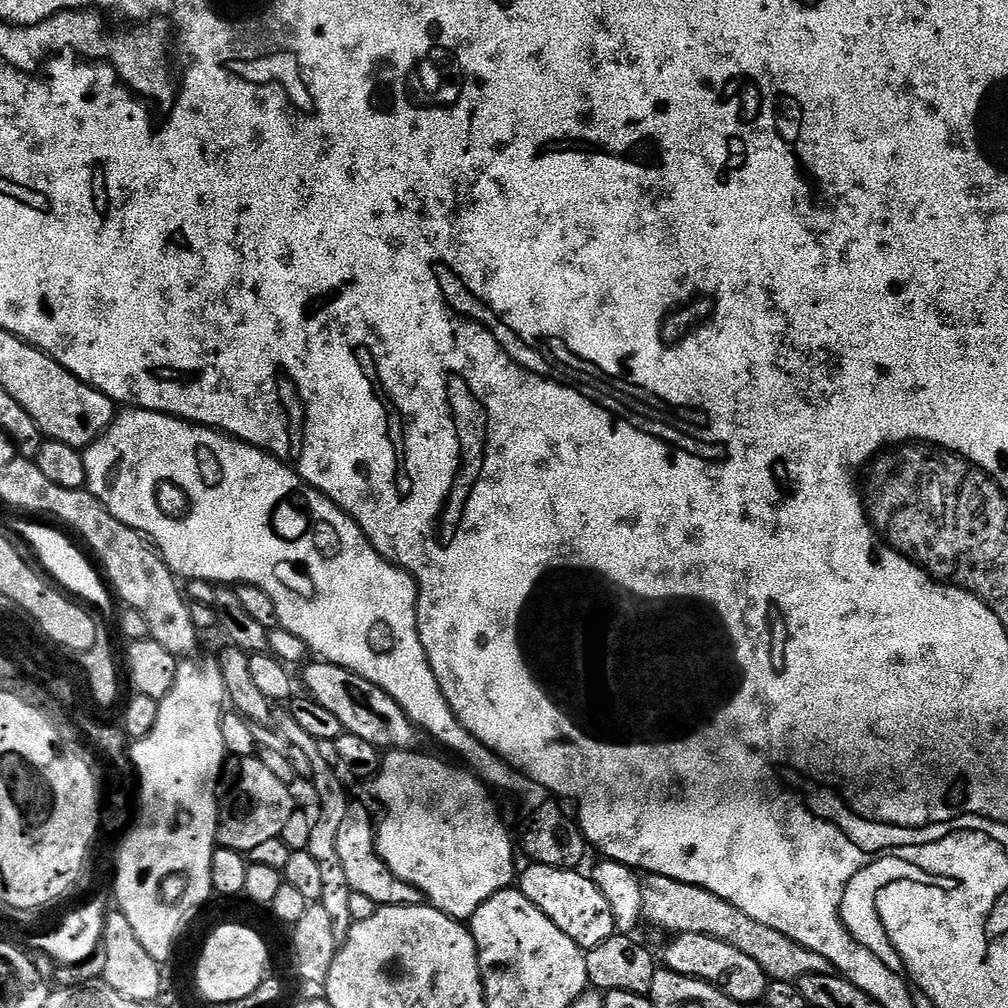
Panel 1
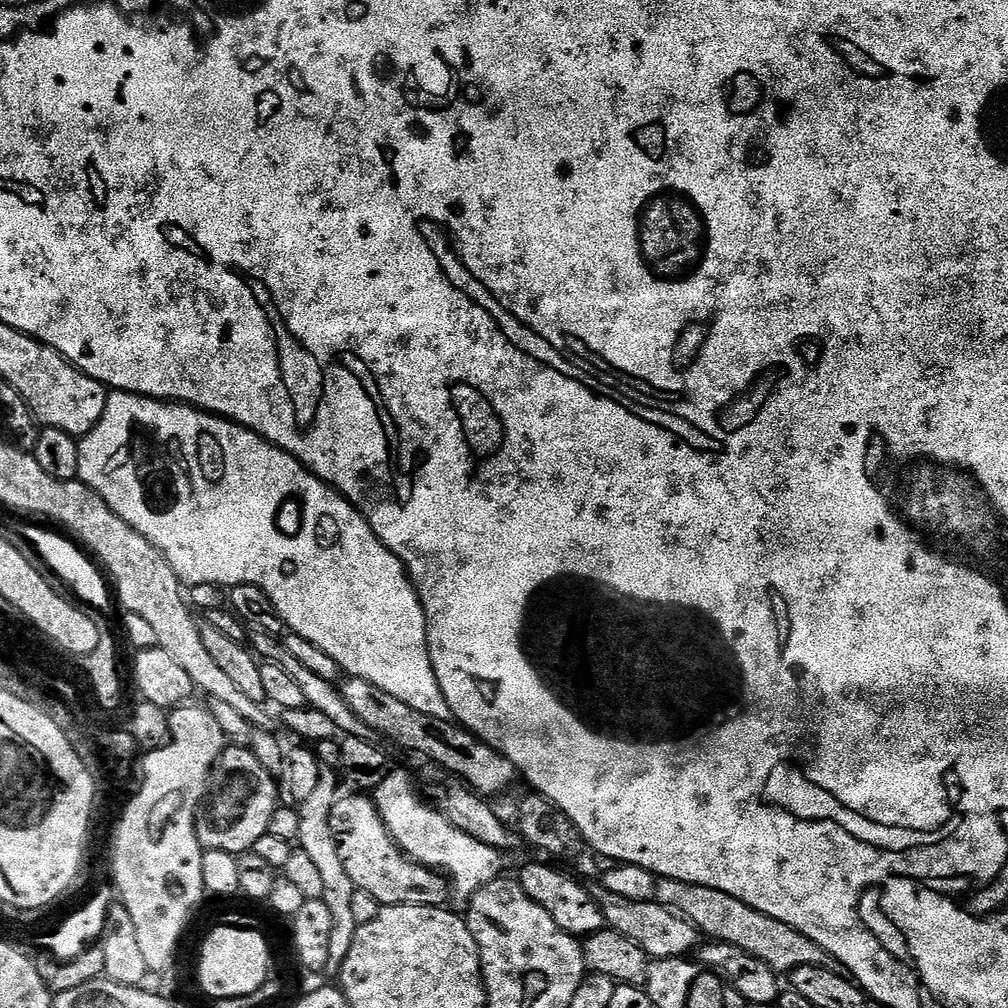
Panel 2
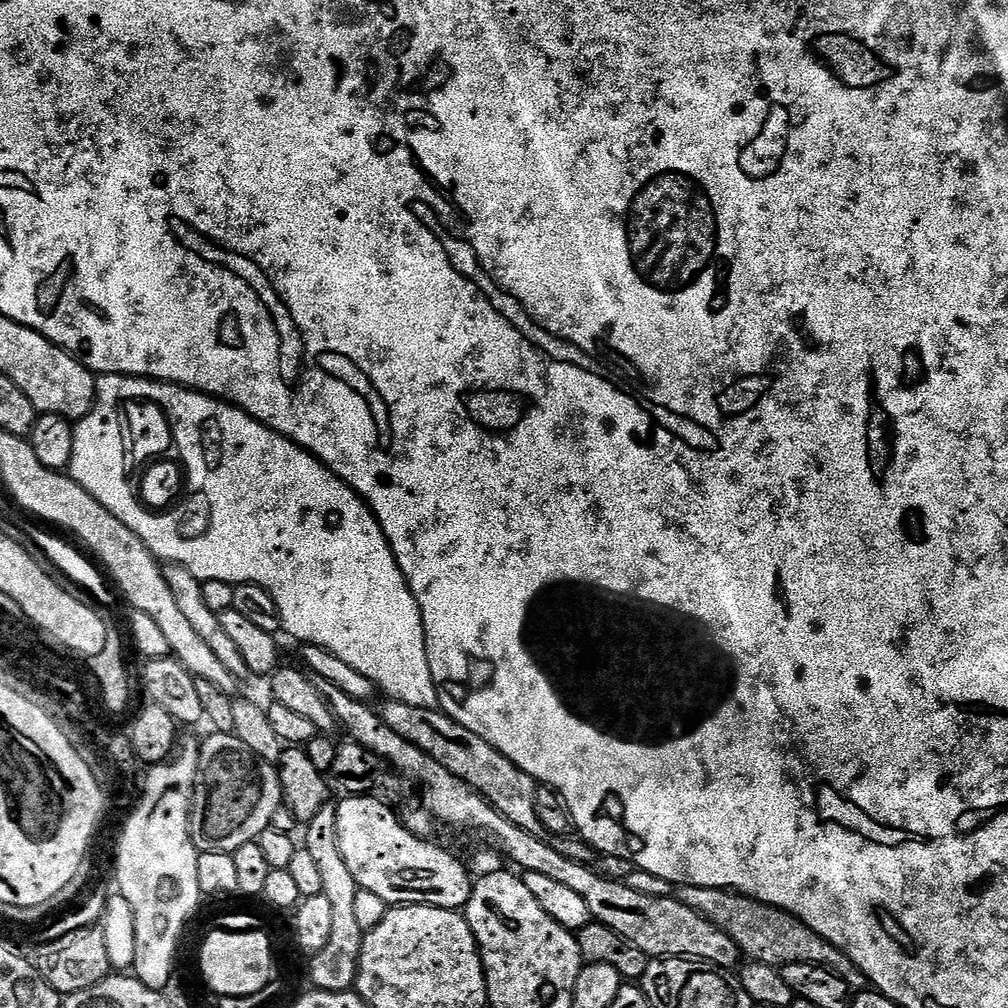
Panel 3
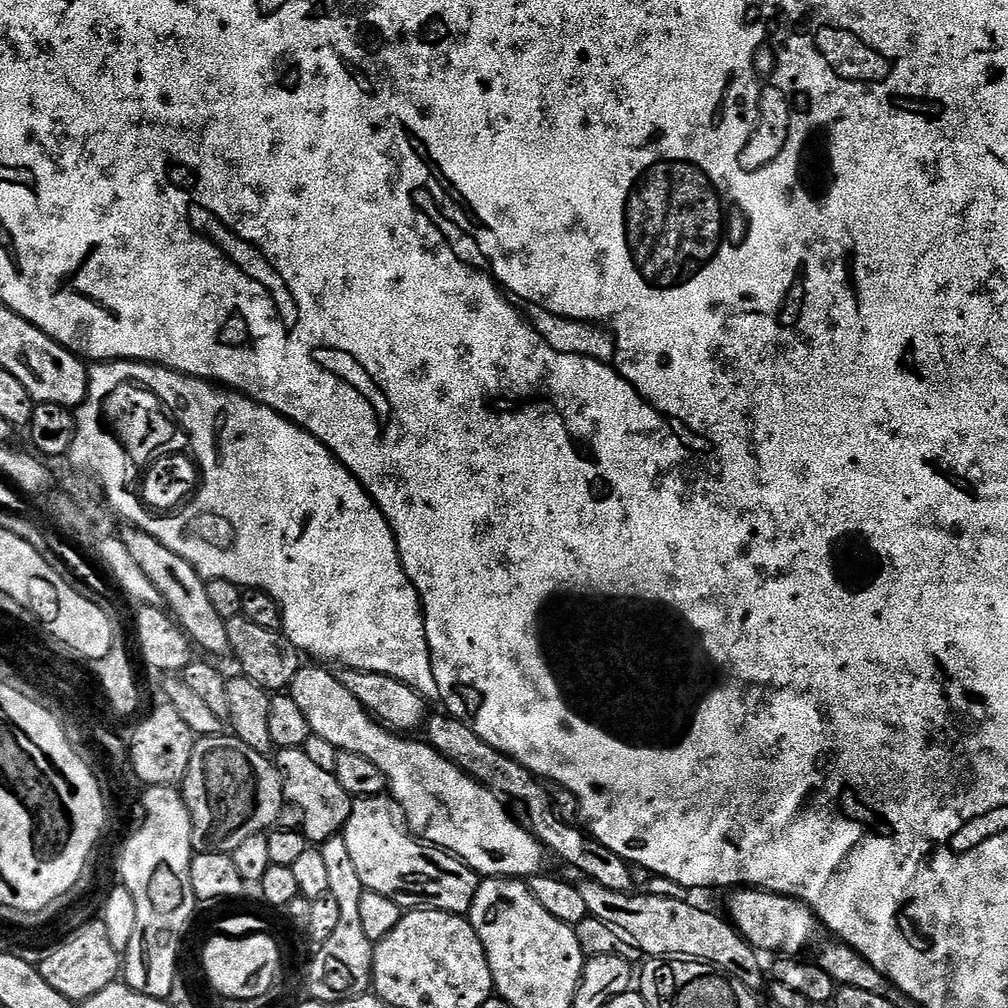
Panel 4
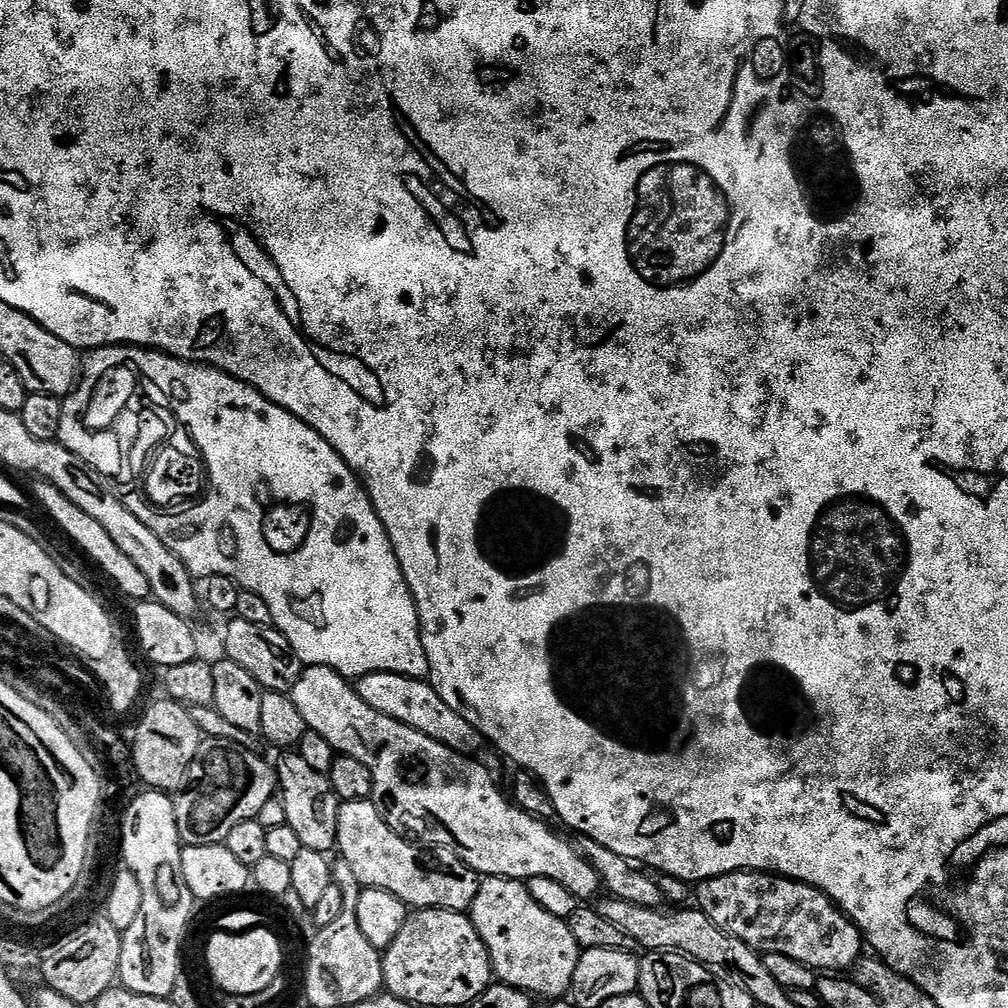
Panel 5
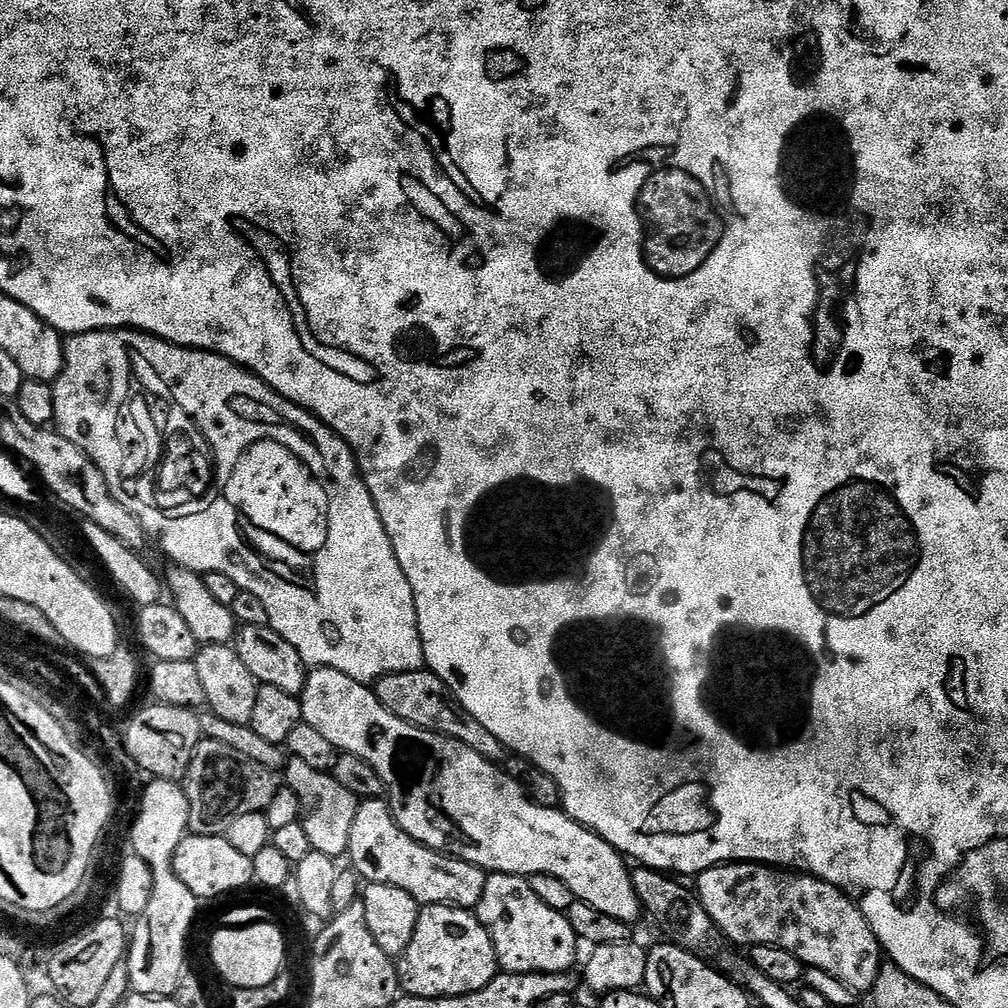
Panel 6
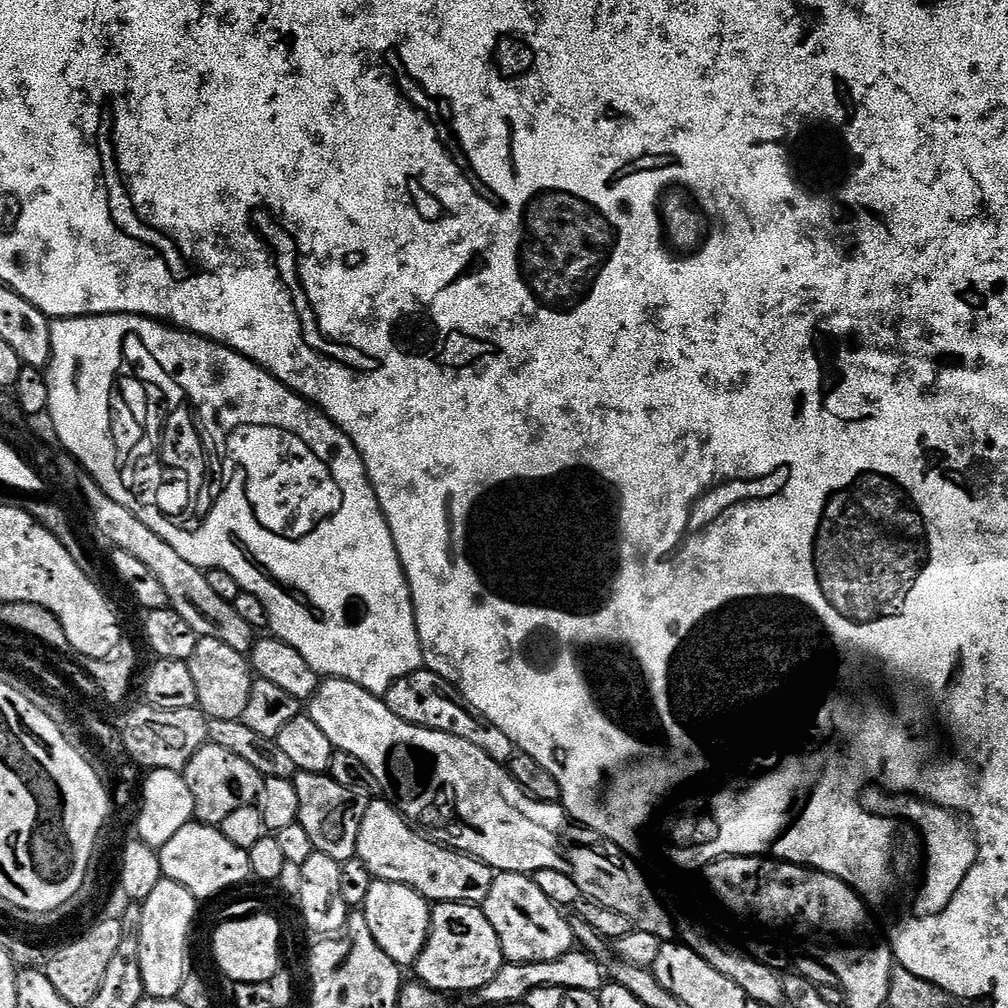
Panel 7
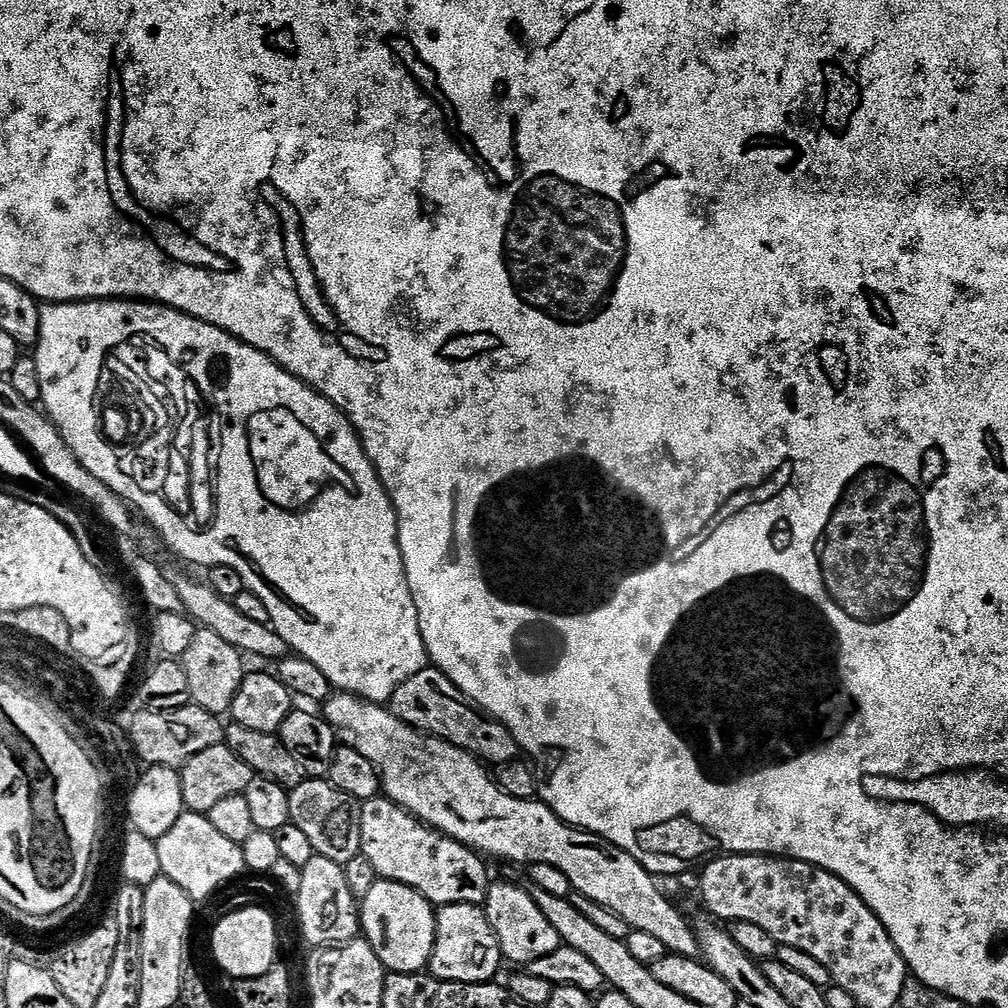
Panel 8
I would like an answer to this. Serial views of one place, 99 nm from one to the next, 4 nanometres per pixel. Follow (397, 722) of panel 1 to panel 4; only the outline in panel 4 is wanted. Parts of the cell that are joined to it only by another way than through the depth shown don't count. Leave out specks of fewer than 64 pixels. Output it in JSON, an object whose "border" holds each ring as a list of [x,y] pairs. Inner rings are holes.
{"border":[[[447,714],[441,716],[429,715],[426,720],[428,728],[427,743],[437,748],[447,760],[452,760],[463,772],[473,776],[479,784],[484,784],[503,798],[514,809],[514,815],[533,836],[542,834],[552,819],[558,816],[552,808],[552,800],[540,789],[541,781],[533,776],[517,760],[500,752],[494,746],[490,746],[463,720]]]}

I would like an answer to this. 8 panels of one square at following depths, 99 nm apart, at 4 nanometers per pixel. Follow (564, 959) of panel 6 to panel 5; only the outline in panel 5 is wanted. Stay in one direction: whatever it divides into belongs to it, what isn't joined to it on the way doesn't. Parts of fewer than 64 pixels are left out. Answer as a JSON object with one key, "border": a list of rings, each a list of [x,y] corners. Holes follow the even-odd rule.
{"border":[[[505,876],[481,879],[470,919],[486,946],[499,983],[514,986],[533,998],[545,996],[549,1002],[571,993],[574,970],[582,950],[578,942],[574,942],[574,934],[570,934],[567,920],[546,914],[546,910],[530,898],[527,883],[508,880]]]}

